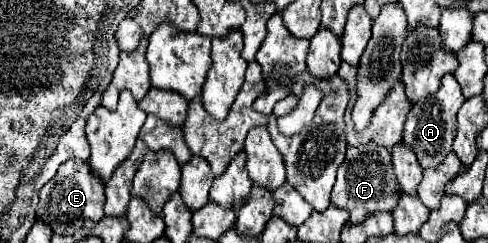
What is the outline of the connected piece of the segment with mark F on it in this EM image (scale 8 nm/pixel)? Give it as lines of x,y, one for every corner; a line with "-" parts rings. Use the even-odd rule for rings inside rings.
376,143
348,147
346,161
338,167
338,179
332,189
332,205
342,207
350,213
350,225
358,225
374,213
392,211
398,205
400,195
402,191
392,171
388,149
378,147

